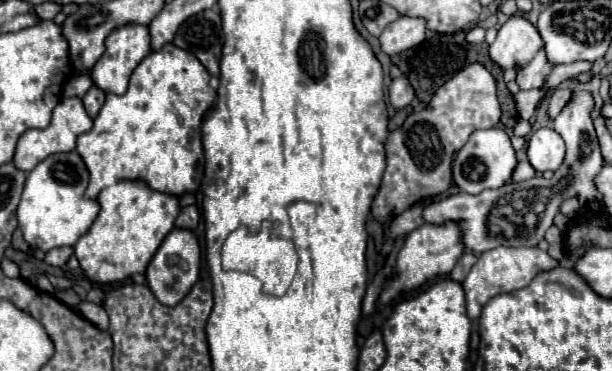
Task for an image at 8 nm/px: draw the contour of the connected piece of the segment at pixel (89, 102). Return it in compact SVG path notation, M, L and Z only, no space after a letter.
M93 85L87 91L87 95L83 97L83 105L91 117L95 117L99 113L99 109L103 107L103 101L105 101L105 91L101 91L97 85Z

